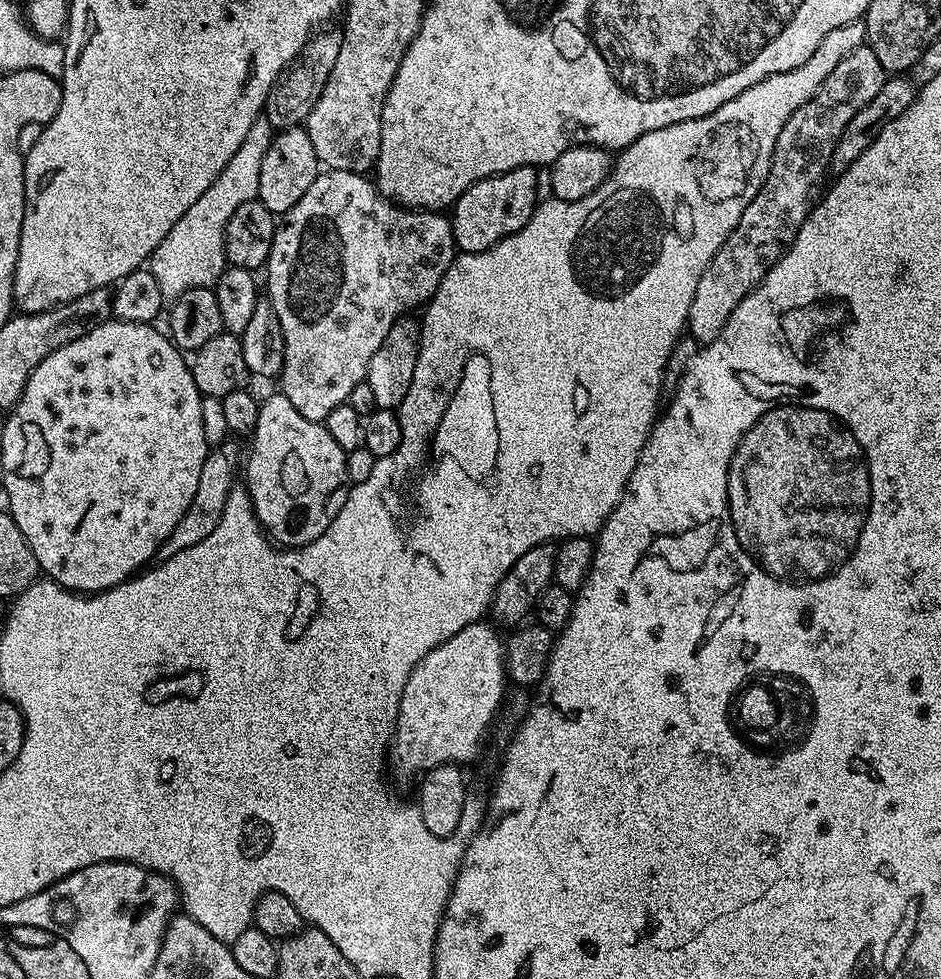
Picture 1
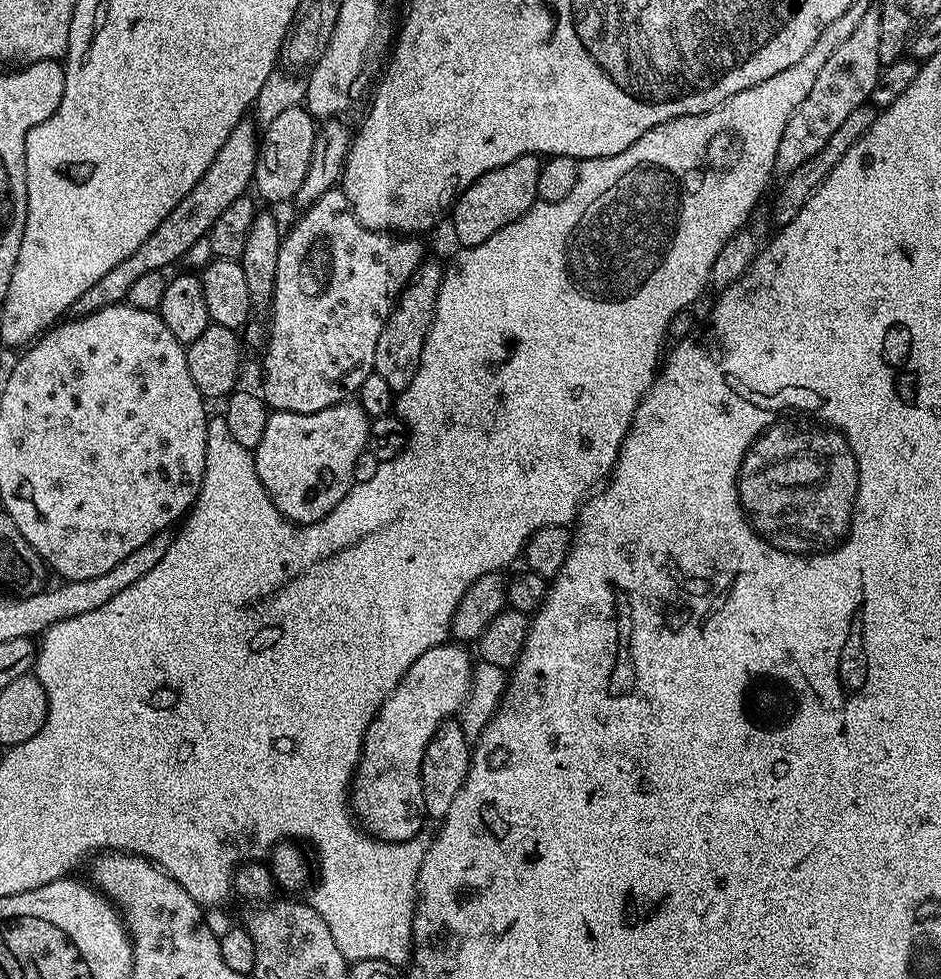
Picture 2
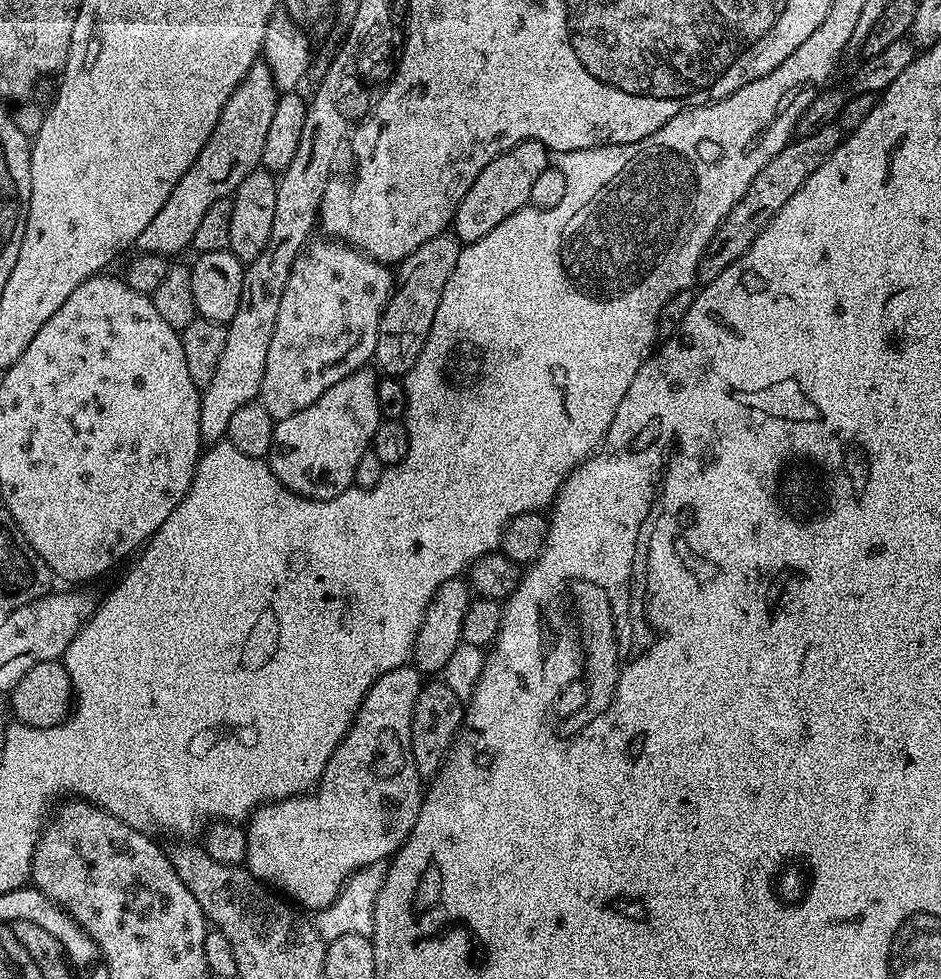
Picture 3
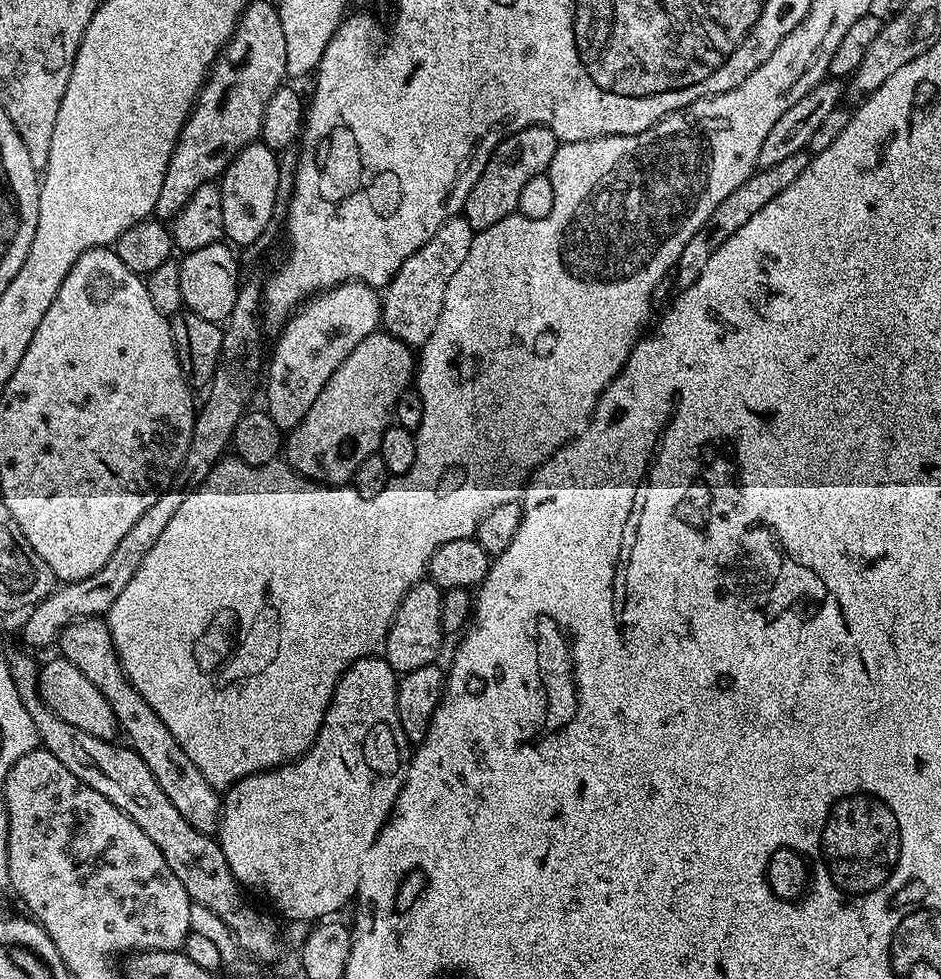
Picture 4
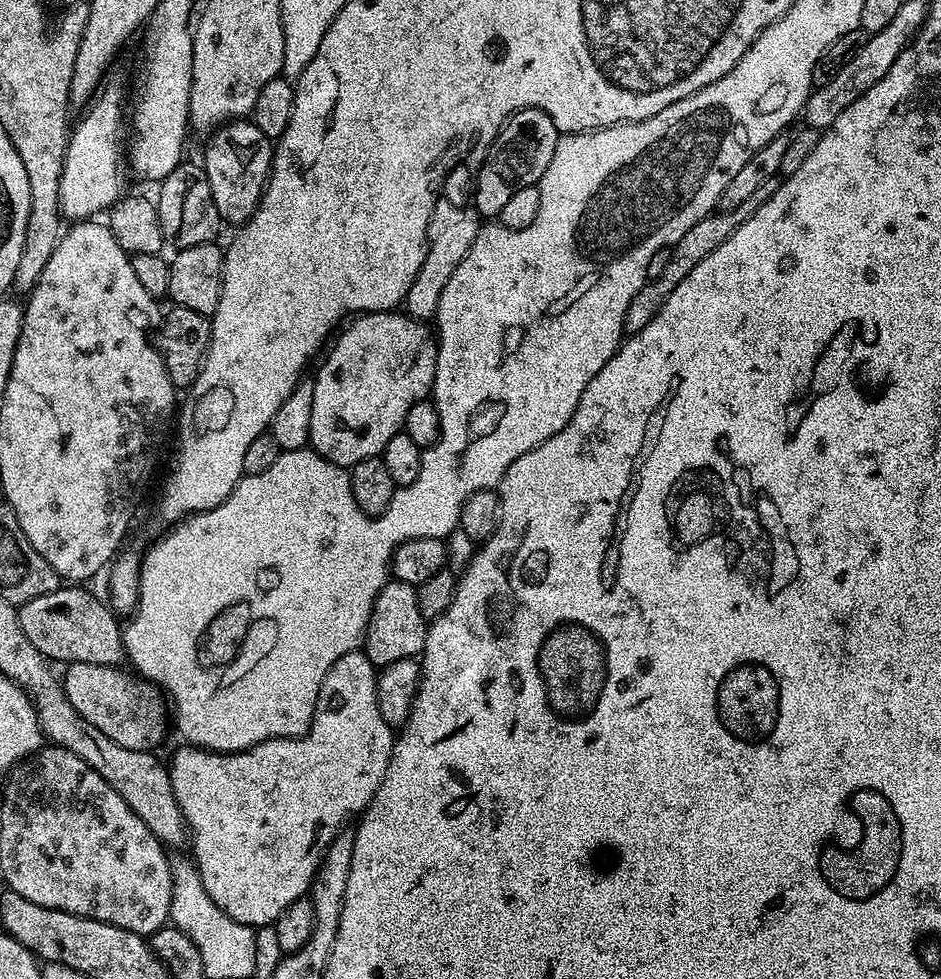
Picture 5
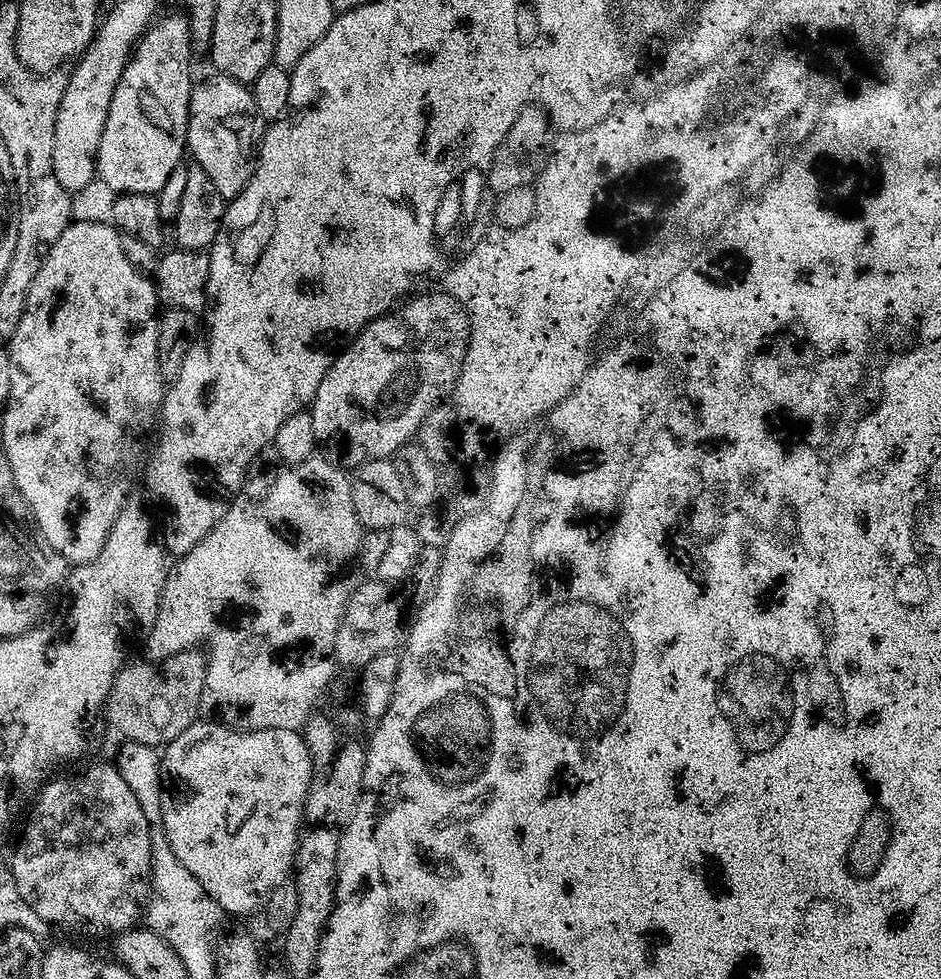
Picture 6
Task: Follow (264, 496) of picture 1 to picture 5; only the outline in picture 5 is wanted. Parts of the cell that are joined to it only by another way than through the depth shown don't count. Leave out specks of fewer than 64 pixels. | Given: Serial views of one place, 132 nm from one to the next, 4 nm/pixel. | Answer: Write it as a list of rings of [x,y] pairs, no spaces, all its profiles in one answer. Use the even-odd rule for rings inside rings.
[[[400,310],[365,312],[352,322],[340,337],[335,337],[336,345],[334,340],[327,349],[329,352],[324,365],[316,372],[316,380],[311,381],[314,406],[310,410],[308,435],[312,451],[349,470],[358,462],[383,453],[386,442],[403,429],[410,406],[419,400],[429,399],[436,373],[436,337],[427,323],[415,320]]]

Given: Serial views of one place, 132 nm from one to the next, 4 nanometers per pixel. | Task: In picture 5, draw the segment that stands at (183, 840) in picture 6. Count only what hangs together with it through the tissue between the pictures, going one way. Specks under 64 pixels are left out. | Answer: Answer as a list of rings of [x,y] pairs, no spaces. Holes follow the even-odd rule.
[[[357,650],[350,654],[342,654],[342,658],[338,658],[338,662],[334,662],[332,669],[326,674],[326,678],[322,682],[322,686],[318,690],[318,698],[316,699],[316,709],[314,710],[314,718],[312,724],[308,727],[308,733],[305,736],[287,736],[286,738],[274,738],[273,740],[267,740],[262,742],[258,746],[248,748],[244,752],[208,752],[204,748],[197,748],[195,746],[183,746],[172,756],[172,764],[168,768],[168,777],[172,779],[172,789],[174,790],[174,798],[178,802],[180,812],[184,816],[184,822],[186,825],[187,835],[190,837],[190,848],[192,844],[192,856],[196,859],[196,872],[195,875],[202,882],[202,886],[206,890],[206,894],[210,894],[210,898],[214,898],[214,902],[220,907],[224,913],[230,918],[234,918],[234,922],[242,922],[248,925],[253,930],[261,930],[267,926],[275,925],[276,920],[282,914],[282,910],[286,910],[286,906],[290,906],[294,902],[305,899],[309,895],[312,887],[312,879],[316,877],[316,871],[320,869],[320,861],[324,858],[324,851],[332,845],[333,838],[341,832],[345,827],[344,824],[348,819],[359,817],[367,808],[368,803],[375,798],[378,786],[382,786],[382,782],[386,778],[386,770],[390,766],[390,758],[392,757],[392,746],[394,743],[394,729],[388,725],[386,718],[382,718],[382,710],[378,710],[378,686],[376,685],[376,678],[378,675],[378,669],[375,664],[370,662],[370,658],[365,656],[363,651]]]

